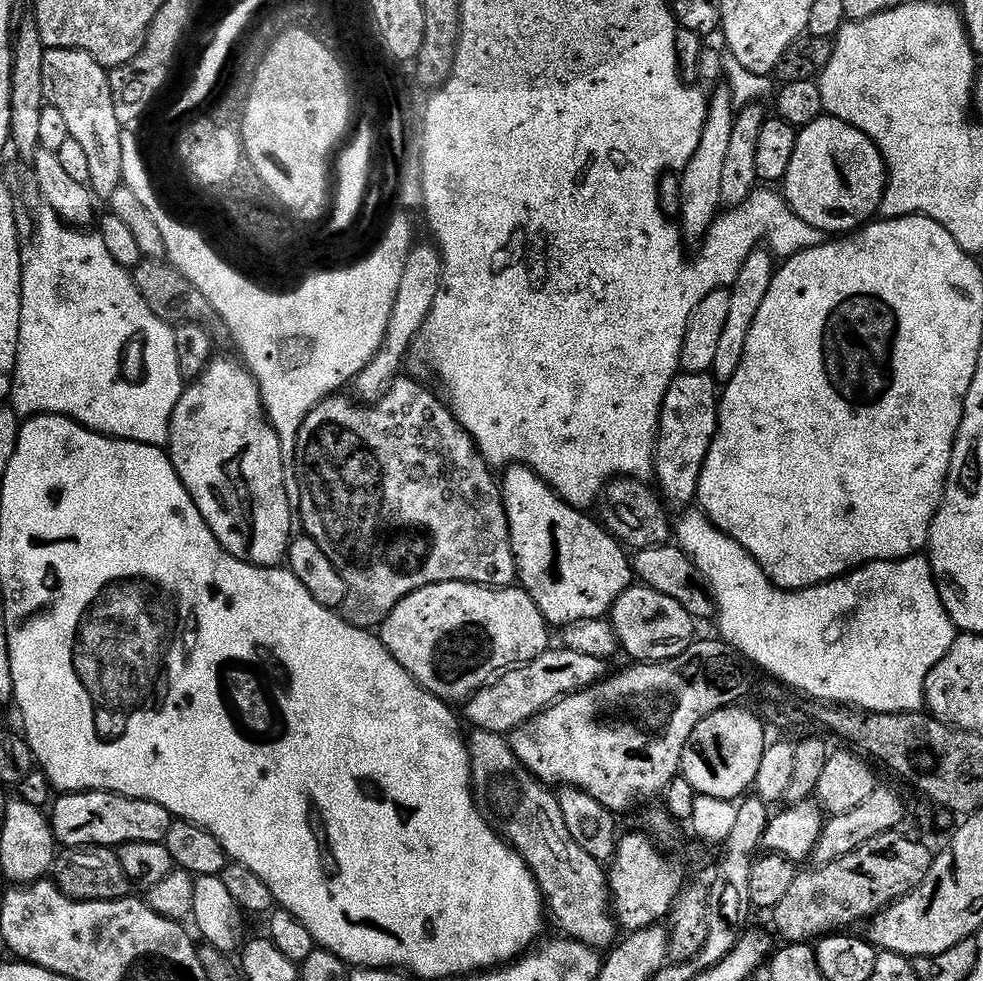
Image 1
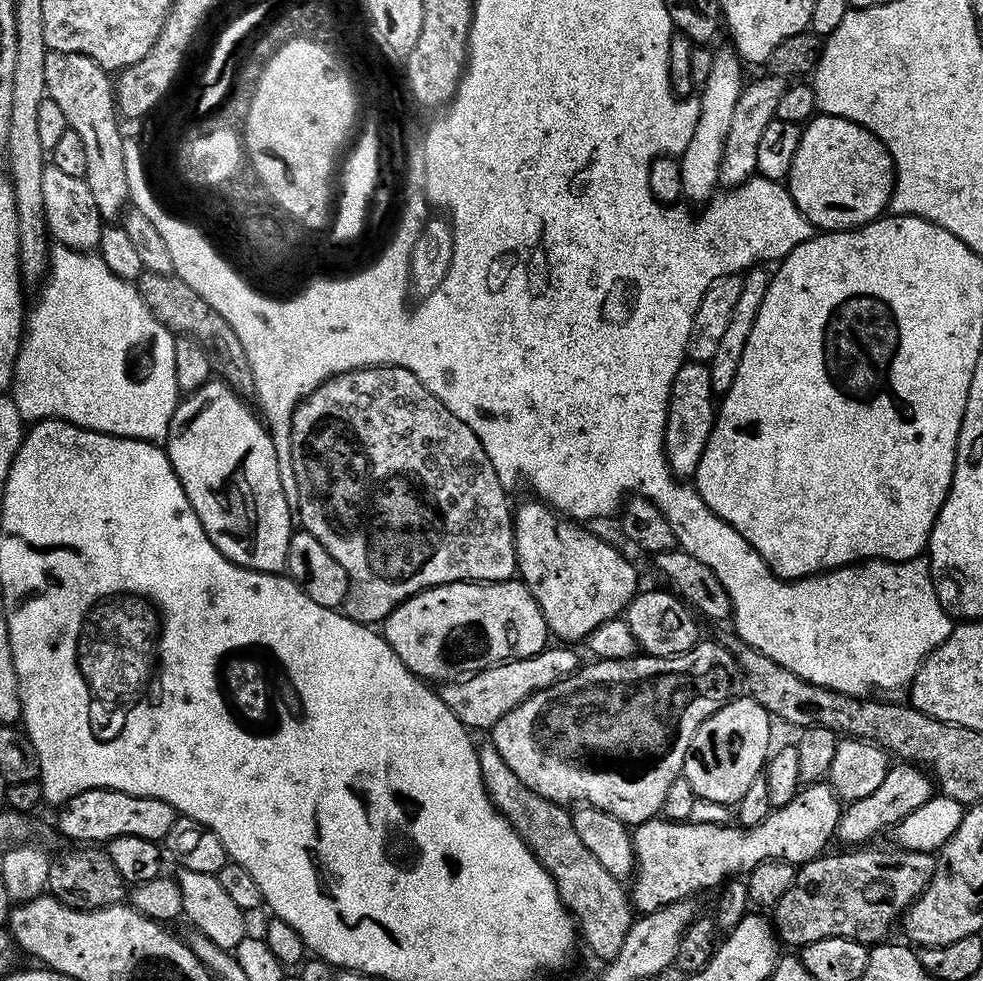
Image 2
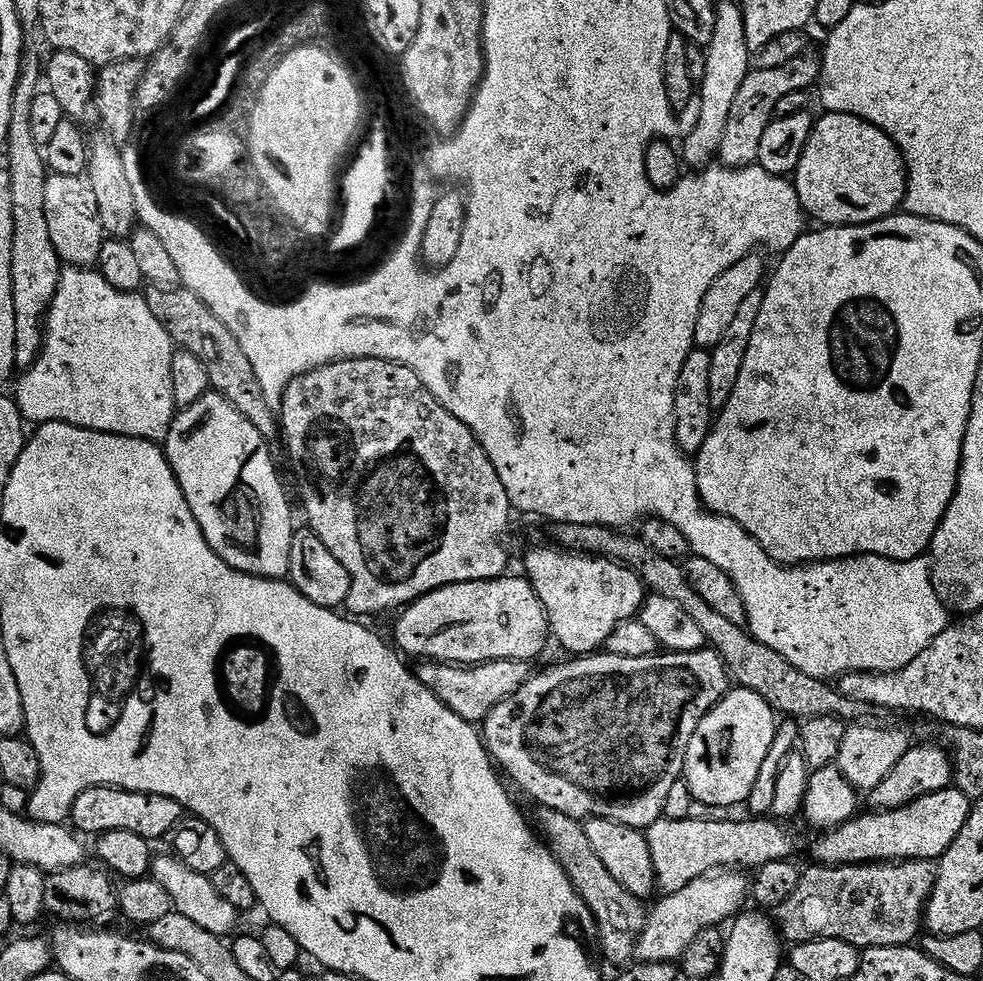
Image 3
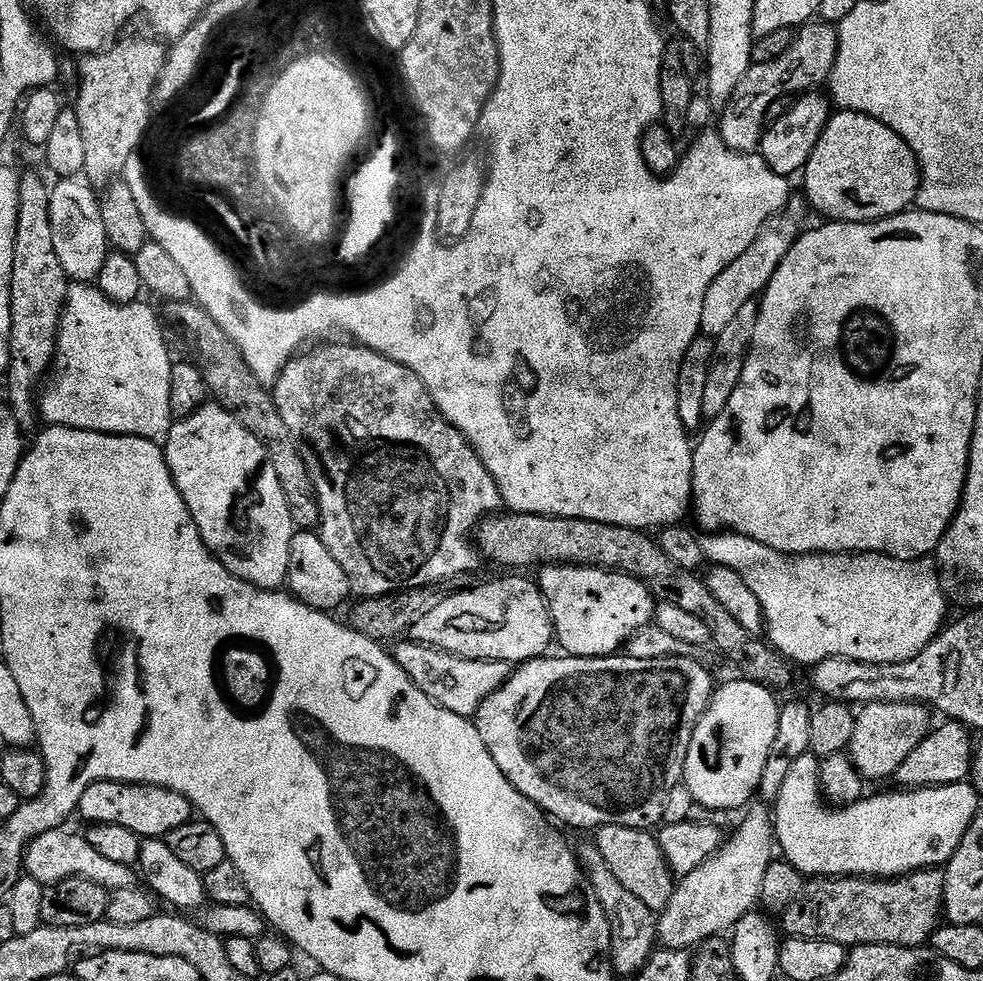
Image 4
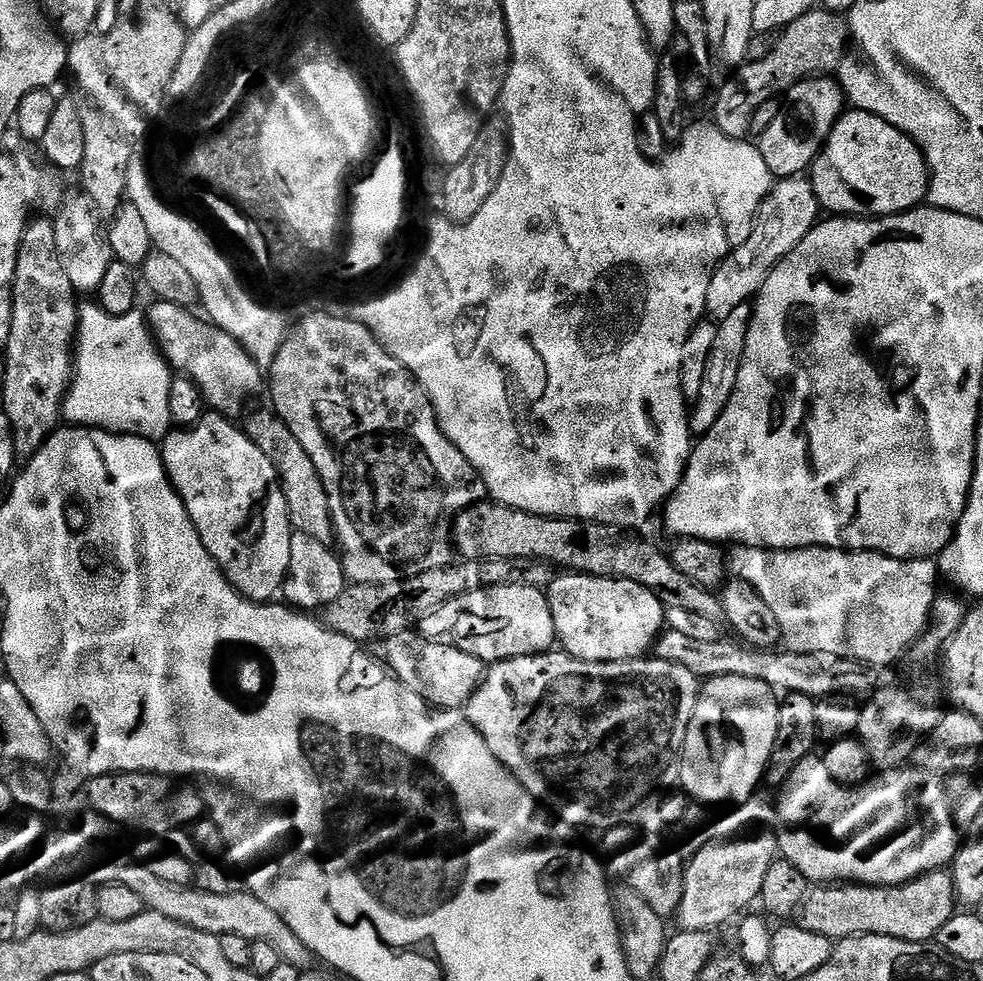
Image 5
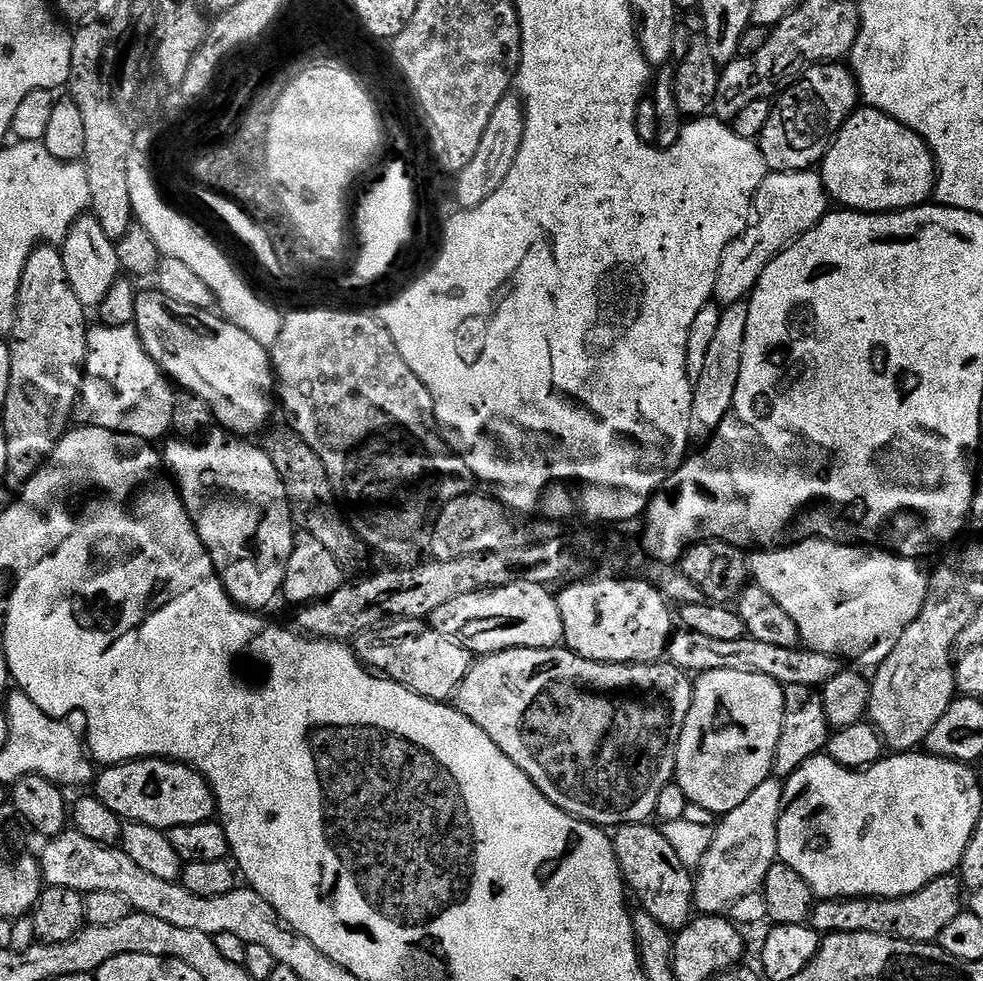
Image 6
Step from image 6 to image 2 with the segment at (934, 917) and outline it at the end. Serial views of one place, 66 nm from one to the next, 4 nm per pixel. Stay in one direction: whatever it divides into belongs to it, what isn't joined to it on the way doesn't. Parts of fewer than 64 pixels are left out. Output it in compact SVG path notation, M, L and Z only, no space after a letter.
M864 846L859 850L844 850L841 856L825 854L819 860L803 865L796 873L794 886L782 902L774 909L776 934L789 949L802 950L814 942L822 942L826 938L846 938L859 944L879 945L887 941L892 927L899 925L908 915L909 908L917 900L924 898L924 892L934 882L934 874L938 863L937 857L930 852L912 852L908 848L891 846L892 848L874 848Z

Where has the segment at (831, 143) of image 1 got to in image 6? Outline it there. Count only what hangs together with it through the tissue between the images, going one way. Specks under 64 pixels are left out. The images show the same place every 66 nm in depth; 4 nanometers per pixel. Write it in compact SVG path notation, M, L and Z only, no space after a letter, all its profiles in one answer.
M867 106L857 107L840 127L818 171L829 197L841 209L853 212L916 208L929 203L936 191L936 160L923 138L885 112Z

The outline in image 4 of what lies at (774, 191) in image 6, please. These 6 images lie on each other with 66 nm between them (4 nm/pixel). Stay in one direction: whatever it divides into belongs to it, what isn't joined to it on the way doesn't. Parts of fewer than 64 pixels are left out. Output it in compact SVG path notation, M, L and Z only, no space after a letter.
M799 199L789 200L788 207L780 215L769 220L767 226L758 234L758 238L754 238L754 246L750 246L750 250L746 250L742 258L730 262L726 270L712 277L710 290L704 292L702 322L700 323L700 331L703 335L713 338L720 336L722 330L726 330L726 325L738 315L739 308L746 306L746 302L756 300L766 290L770 278L774 278L774 270L778 270L782 258L786 258L790 246L794 246L794 242L800 237L805 227L806 204L803 199L800 199L801 201Z

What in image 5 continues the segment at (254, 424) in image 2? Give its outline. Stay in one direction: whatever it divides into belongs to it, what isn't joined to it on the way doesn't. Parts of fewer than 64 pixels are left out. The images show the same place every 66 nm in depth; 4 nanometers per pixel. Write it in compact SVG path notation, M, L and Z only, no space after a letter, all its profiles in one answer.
M206 414L197 424L169 432L162 441L164 469L202 538L202 546L206 546L208 553L216 559L224 577L247 600L272 602L277 599L288 577L290 538L294 531L292 519L288 516L286 498L270 458L254 446L239 423L232 423L236 422L223 414Z

